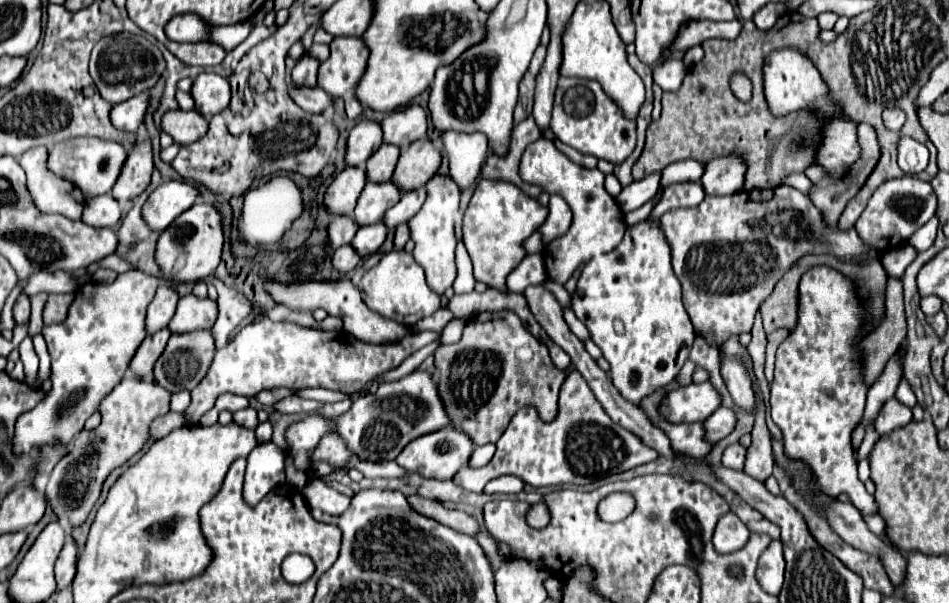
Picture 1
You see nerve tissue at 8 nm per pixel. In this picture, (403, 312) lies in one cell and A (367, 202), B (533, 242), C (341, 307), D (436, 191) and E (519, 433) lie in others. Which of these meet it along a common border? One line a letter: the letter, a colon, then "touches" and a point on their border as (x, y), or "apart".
A: apart
B: apart
C: touches (378, 313)
D: touches (424, 275)
E: apart

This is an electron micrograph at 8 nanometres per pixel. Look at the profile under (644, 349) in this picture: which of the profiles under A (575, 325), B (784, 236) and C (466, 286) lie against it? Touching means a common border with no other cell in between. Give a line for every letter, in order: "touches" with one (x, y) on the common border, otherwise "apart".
A: touches (582, 322)
B: touches (677, 278)
C: apart

